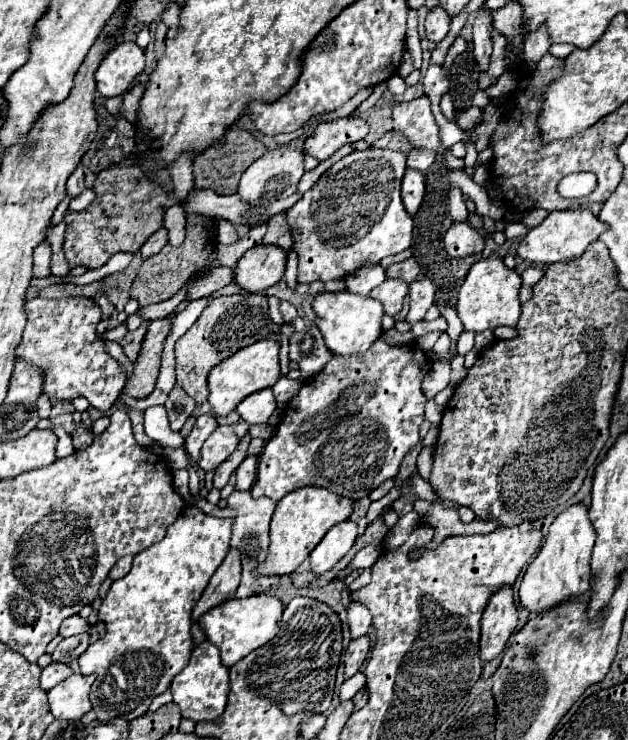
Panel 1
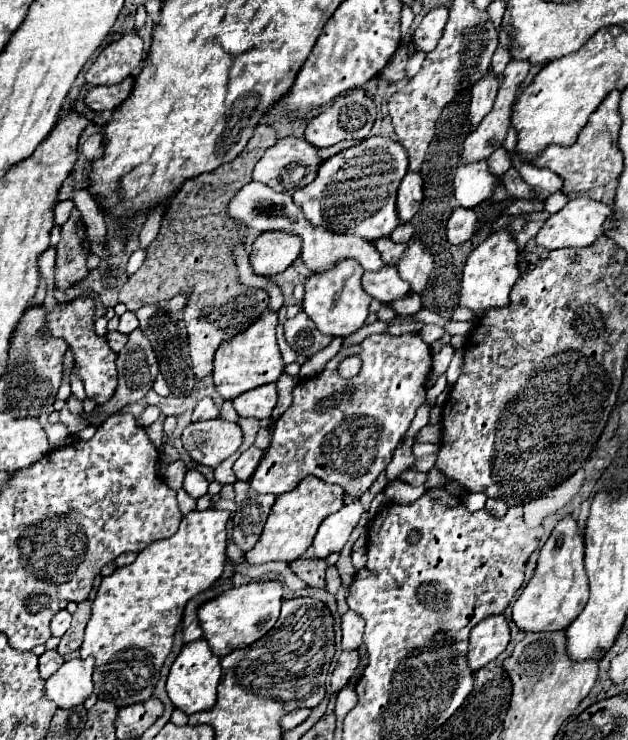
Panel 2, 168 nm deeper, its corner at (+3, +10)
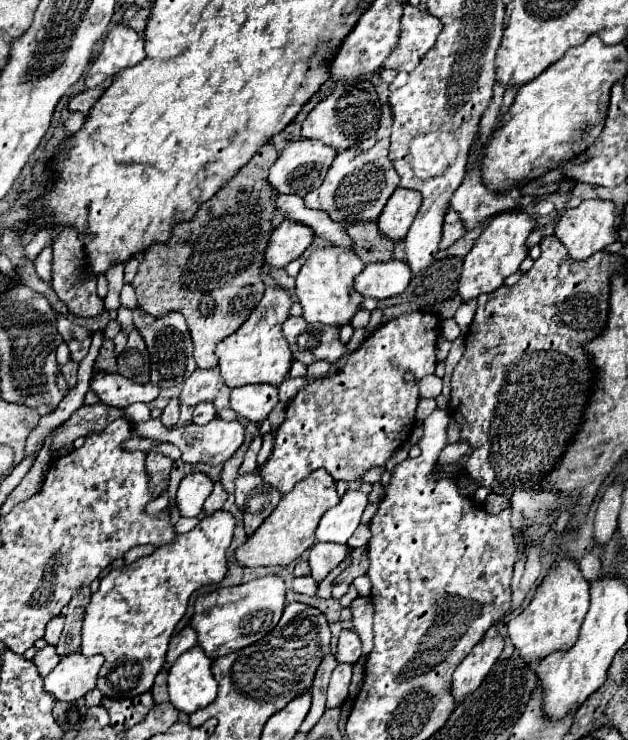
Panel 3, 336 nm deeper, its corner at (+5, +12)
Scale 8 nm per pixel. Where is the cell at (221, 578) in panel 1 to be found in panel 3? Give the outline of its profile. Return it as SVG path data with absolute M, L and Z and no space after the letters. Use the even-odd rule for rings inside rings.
M186 626L186 628L182 628L180 630L180 634L178 636L174 636L172 638L172 642L170 642L170 646L168 646L168 654L166 654L166 668L170 668L174 662L176 662L176 658L180 656L180 654L184 654L186 650L190 650L192 646L196 646L198 644L198 640L196 640L196 632L190 628L190 626Z

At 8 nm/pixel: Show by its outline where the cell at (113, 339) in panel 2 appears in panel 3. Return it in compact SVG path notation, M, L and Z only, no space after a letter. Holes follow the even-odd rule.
M104 340L100 354L94 362L94 372L118 372L116 366L116 358L114 358L114 342L112 340Z

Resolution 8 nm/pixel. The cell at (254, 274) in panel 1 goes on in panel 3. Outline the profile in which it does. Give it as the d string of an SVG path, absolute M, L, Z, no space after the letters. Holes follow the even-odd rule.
M284 220L272 234L268 248L266 248L266 266L270 268L284 268L292 260L300 258L304 250L312 244L314 232L312 228Z

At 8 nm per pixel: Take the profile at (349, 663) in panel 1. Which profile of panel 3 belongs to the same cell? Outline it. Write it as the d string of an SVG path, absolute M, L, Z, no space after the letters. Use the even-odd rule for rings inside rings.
M338 664L336 672L332 674L330 686L328 686L328 702L326 708L340 708L348 696L348 686L352 680L352 666L350 664Z

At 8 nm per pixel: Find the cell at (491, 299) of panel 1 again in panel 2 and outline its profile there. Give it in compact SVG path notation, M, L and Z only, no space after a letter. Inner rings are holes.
M498 230L490 234L478 248L472 250L464 264L462 288L460 288L460 306L470 308L472 312L486 312L488 308L504 308L510 304L510 290L518 280L518 246L508 230Z

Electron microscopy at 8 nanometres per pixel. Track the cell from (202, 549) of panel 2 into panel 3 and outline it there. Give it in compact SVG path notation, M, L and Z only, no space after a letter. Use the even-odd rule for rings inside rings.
M216 512L214 516L204 516L192 532L176 536L172 542L156 548L154 554L144 556L128 566L114 568L106 578L102 578L98 592L90 596L82 620L82 644L84 656L102 654L106 658L100 668L96 687L108 698L134 698L148 692L160 672L170 636L176 624L182 620L188 608L188 600L194 590L206 584L220 584L226 574L226 548L230 546L234 532L234 518L228 512Z

